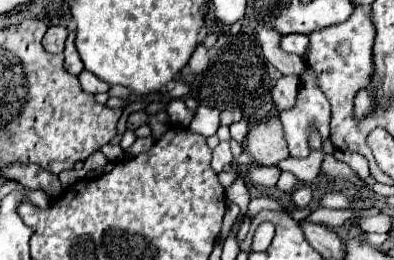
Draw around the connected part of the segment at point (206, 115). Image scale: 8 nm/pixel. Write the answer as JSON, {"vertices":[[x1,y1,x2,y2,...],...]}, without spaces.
{"vertices":[[199,106,189,128,193,132,203,134,203,136,213,136,217,132,217,128,219,128,219,110,207,108,207,106]]}

